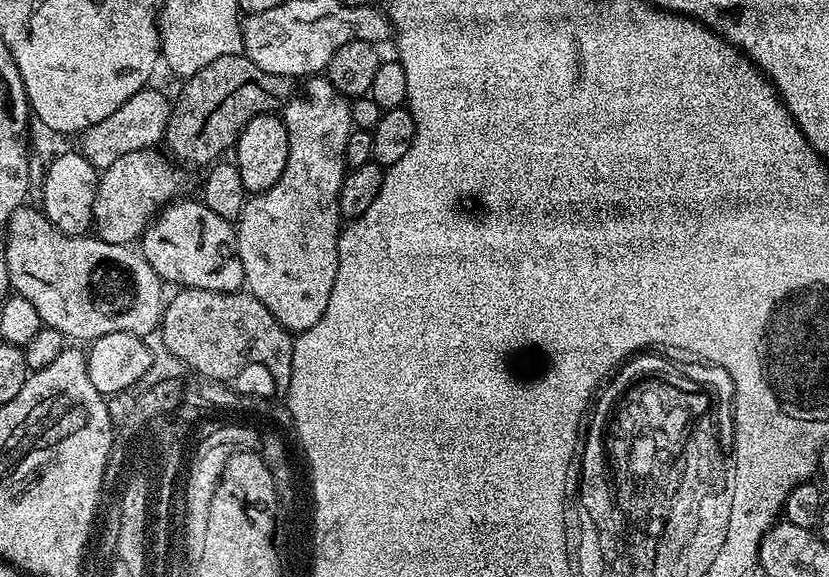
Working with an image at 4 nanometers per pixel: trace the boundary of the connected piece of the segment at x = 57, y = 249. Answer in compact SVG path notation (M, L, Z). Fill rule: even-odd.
M22 206L14 210L14 214L8 220L6 235L8 237L2 244L2 251L6 254L6 270L11 291L34 305L43 327L58 330L72 342L91 342L115 332L133 332L135 336L143 338L159 329L164 318L165 285L135 247L102 242L95 234L62 234L36 206ZM104 271L108 271L108 277L104 280L104 289L101 290L100 296L105 301L96 301L96 296L92 293L92 279ZM123 304L124 312L116 312L116 308L122 307Z

